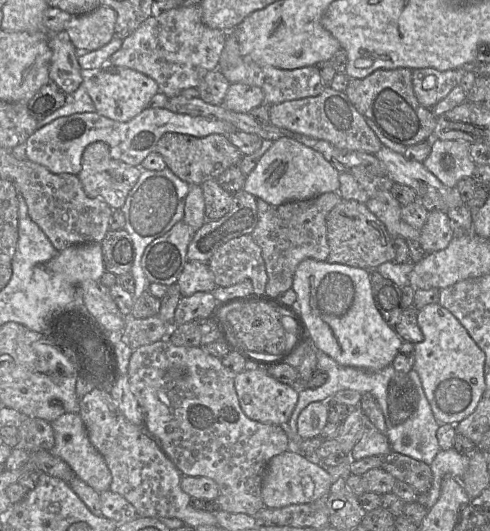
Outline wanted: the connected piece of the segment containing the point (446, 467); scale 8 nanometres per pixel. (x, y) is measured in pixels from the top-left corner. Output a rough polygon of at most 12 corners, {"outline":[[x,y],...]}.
{"outline":[[454,448],[440,450],[430,464],[433,484],[425,507],[439,499],[445,475],[461,481],[470,458]]}

